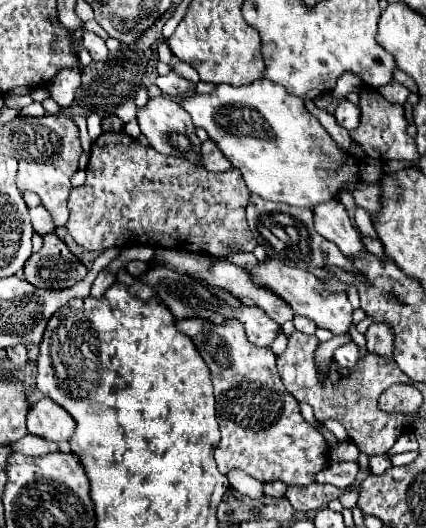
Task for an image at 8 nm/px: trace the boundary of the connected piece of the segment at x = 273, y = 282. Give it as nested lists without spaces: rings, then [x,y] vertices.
[[[266,257],[264,261],[258,261],[256,265],[248,265],[246,273],[250,275],[250,279],[256,285],[260,285],[264,289],[270,289],[274,295],[284,299],[290,305],[290,309],[294,311],[294,315],[310,317],[316,323],[316,327],[324,327],[324,329],[332,331],[332,335],[346,335],[350,331],[354,309],[352,309],[348,297],[326,291],[322,287],[322,281],[318,277],[314,277],[312,273],[308,273],[304,269],[288,267],[274,257]]]

